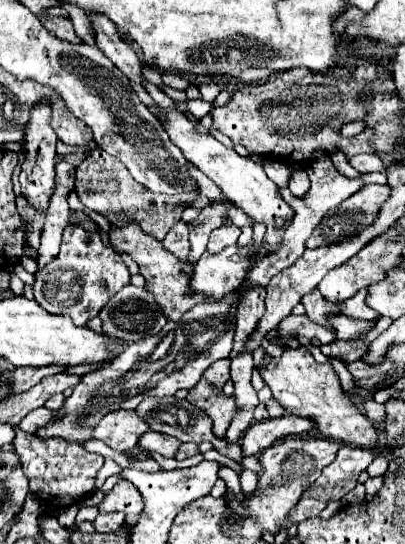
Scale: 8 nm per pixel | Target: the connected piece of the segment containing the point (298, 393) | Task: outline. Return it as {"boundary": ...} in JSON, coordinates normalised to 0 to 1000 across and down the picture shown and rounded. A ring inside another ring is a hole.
{"boundary":[[[704,634],[694,660],[684,664],[669,656],[664,667],[640,675],[640,686],[654,708],[674,719],[674,730],[704,748],[704,756],[778,770],[783,789],[793,792],[798,803],[837,807],[847,814],[881,822],[931,822],[931,789],[921,785],[921,778],[911,778],[911,770],[901,770],[901,763],[881,756],[872,737],[852,726],[817,667],[778,664],[753,634],[733,638]]]}

